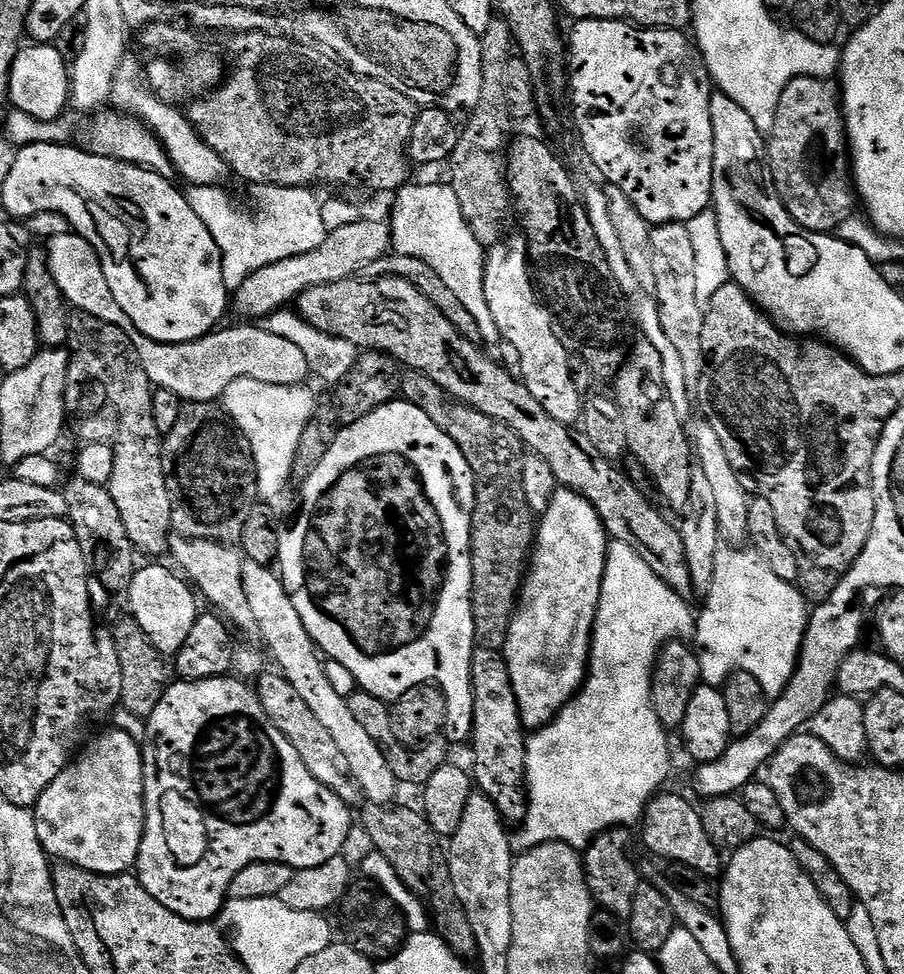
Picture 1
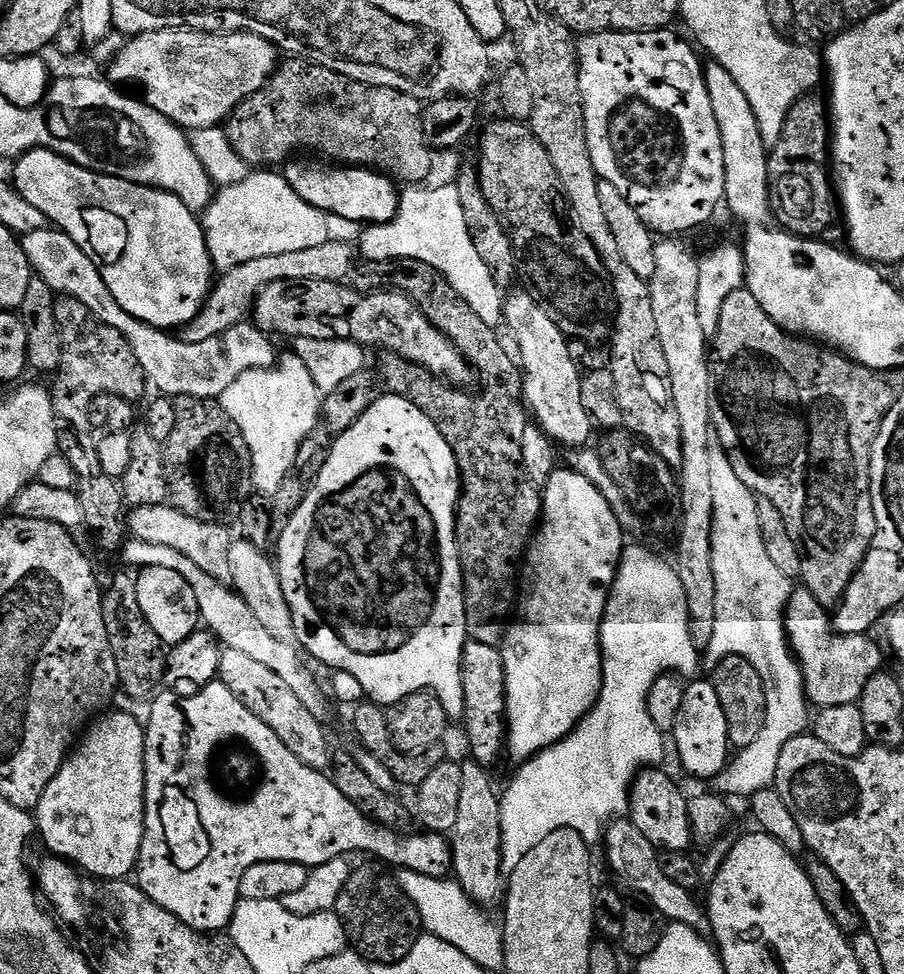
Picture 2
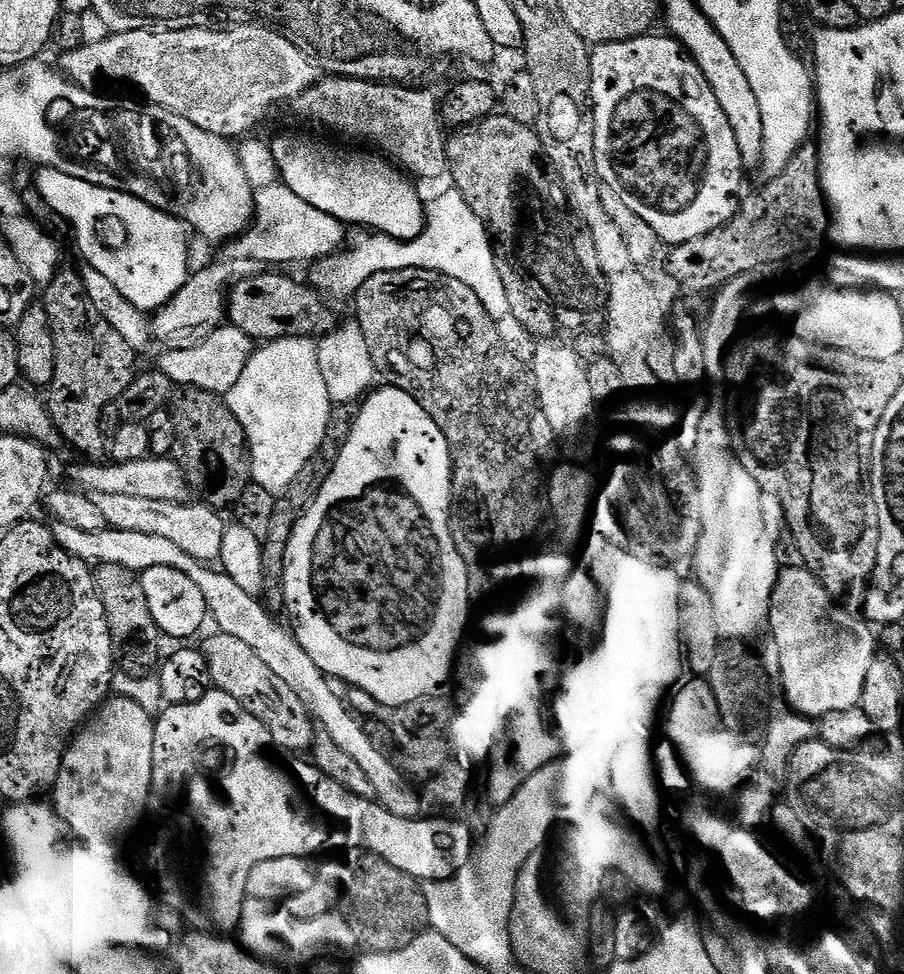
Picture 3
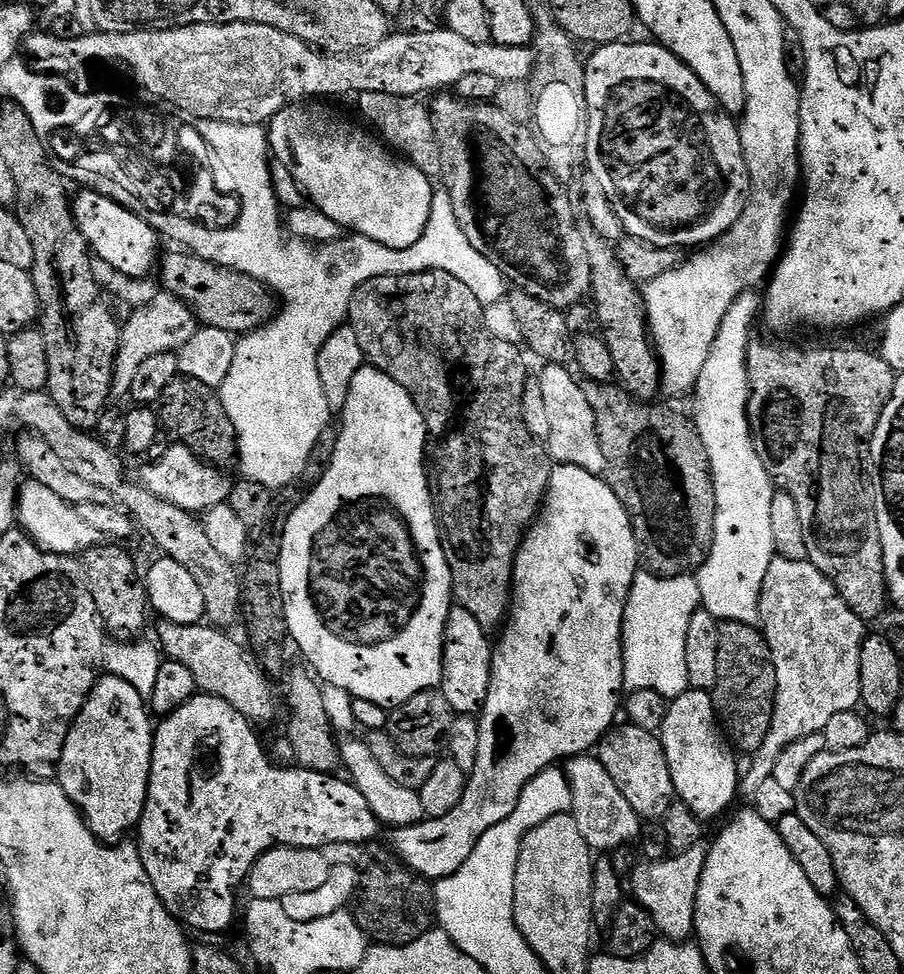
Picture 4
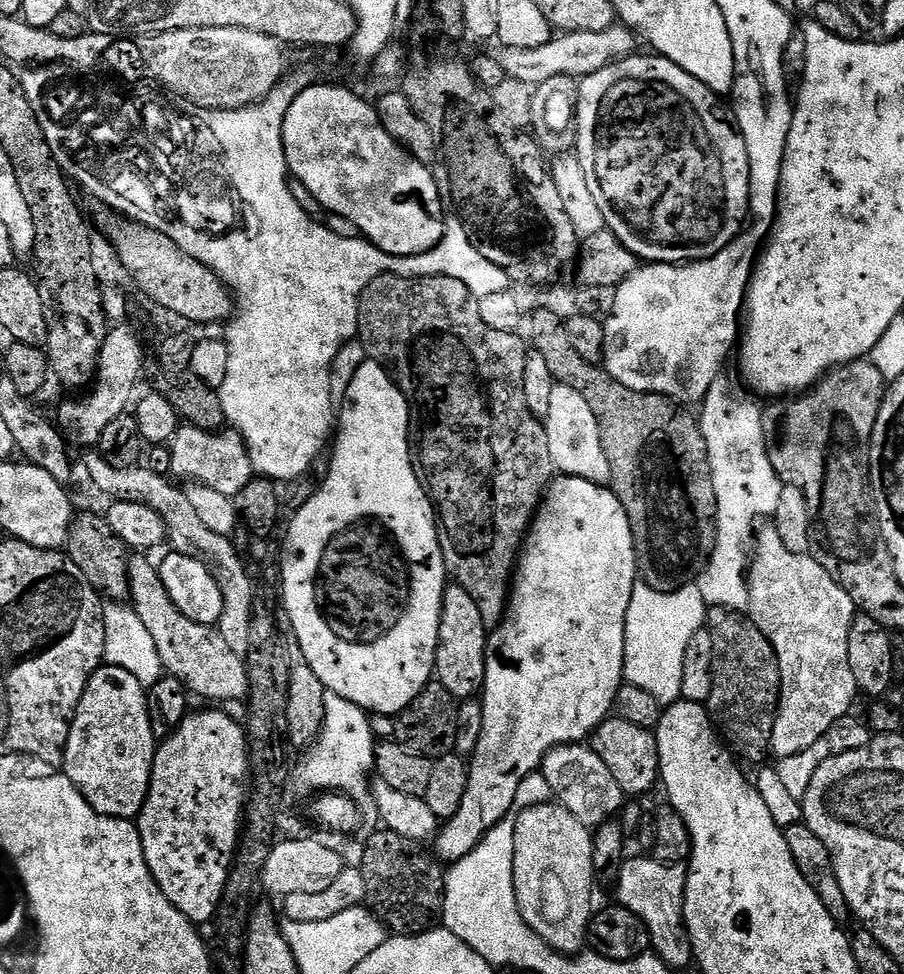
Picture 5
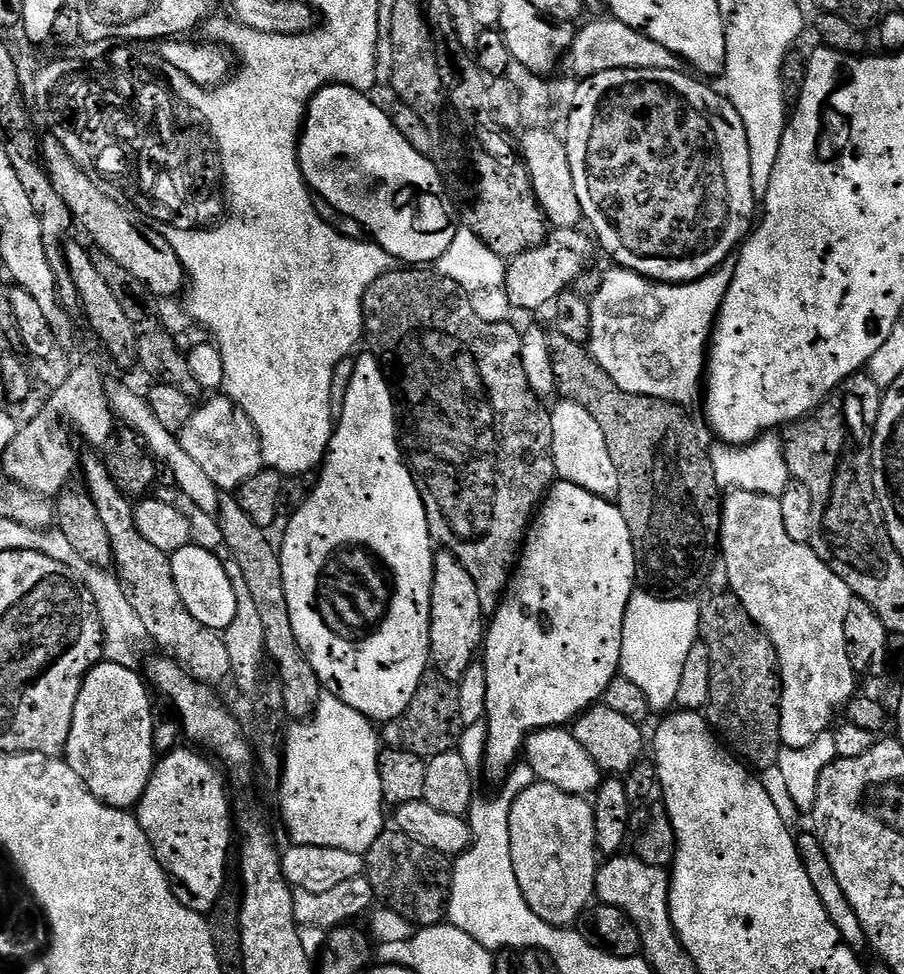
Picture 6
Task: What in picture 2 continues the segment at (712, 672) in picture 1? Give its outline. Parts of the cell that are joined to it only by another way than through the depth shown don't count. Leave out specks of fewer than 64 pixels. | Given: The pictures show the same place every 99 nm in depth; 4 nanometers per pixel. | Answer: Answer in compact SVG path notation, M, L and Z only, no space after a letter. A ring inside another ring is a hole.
M719 443L710 446L710 487L714 490L714 522L712 523L712 561L714 562L714 638L706 649L709 665L715 666L727 656L741 656L758 670L766 690L766 722L758 738L750 746L739 749L719 776L714 788L725 797L751 798L772 788L778 774L778 758L786 742L805 735L810 728L810 697L804 693L804 675L800 663L792 655L788 632L784 628L784 609L794 591L793 581L766 554L766 542L758 526L758 499L734 474L728 455Z

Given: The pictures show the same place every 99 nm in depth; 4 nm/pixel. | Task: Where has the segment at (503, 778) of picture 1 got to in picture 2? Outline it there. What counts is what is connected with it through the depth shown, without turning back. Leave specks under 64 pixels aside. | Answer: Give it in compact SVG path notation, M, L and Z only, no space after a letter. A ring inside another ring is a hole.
M475 642L464 649L462 666L462 690L464 691L464 718L462 727L468 731L468 748L471 759L479 764L493 766L506 752L506 674L504 658L497 646Z

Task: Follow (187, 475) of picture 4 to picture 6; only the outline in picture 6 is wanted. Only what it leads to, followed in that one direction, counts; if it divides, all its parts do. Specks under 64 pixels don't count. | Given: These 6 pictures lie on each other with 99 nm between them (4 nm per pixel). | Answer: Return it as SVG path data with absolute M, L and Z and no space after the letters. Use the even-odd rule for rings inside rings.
M226 396L211 397L202 408L197 407L189 418L186 426L178 434L178 439L186 454L193 458L194 462L209 476L214 482L216 488L222 492L237 491L240 485L253 477L254 474L263 469L264 463L261 458L261 442L260 435L257 433L250 418L240 408L237 408L234 403Z

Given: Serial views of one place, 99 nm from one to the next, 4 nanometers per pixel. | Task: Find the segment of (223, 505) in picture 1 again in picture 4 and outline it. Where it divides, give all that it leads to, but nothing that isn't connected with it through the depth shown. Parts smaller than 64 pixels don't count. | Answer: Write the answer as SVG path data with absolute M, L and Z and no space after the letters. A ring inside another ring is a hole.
M183 374L176 376L174 382L166 386L158 402L158 415L163 431L173 441L188 447L205 464L228 470L231 464L233 467L237 463L238 445L234 424L230 422L219 395L210 386Z

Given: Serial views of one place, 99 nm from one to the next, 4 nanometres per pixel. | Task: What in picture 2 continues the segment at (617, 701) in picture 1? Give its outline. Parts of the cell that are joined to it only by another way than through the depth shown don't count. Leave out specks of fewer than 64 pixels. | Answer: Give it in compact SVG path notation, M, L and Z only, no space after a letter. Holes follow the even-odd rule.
M629 543L621 555L616 581L612 584L612 590L608 597L608 607L604 609L602 619L604 621L599 621L598 624L598 647L604 658L604 681L600 687L600 699L597 700L592 711L585 714L580 725L577 726L571 736L558 741L557 744L550 746L546 751L539 752L531 760L524 761L515 769L516 777L513 778L512 785L506 790L503 789L500 809L502 810L502 858L504 859L505 873L510 874L514 871L518 862L522 862L522 858L526 858L526 854L530 854L530 850L534 850L534 846L538 846L538 842L542 842L542 838L546 838L546 834L554 834L554 830L559 828L572 828L590 846L599 845L610 821L613 818L623 817L628 812L632 782L636 778L636 773L646 768L663 765L666 736L665 733L658 730L658 726L654 726L653 720L650 719L650 710L646 710L646 698L650 694L650 686L654 686L657 678L668 673L684 674L687 668L695 666L696 656L698 656L698 649L690 638L686 594L682 590L682 582L678 578L675 567L669 561L667 564L662 557L655 556L650 549L643 548L640 544Z

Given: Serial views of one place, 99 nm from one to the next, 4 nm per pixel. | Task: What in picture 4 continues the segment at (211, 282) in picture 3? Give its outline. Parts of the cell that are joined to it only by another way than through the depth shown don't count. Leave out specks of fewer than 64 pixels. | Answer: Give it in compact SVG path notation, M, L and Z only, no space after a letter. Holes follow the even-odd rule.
M160 290L157 297L149 305L143 305L131 313L133 315L122 324L120 331L120 345L117 350L115 364L112 372L112 388L131 389L134 382L134 373L138 366L146 362L146 358L154 354L166 354L167 352L179 353L194 338L198 330L198 321L195 312L187 304L181 302L178 297Z

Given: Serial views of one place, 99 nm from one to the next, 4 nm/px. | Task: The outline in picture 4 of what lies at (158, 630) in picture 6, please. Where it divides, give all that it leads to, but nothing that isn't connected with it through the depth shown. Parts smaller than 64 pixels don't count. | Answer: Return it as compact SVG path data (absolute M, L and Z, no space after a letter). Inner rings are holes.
M164 622L159 626L161 628L158 647L161 653L167 659L182 662L182 666L186 666L190 674L194 674L194 682L201 693L230 702L230 706L234 706L238 714L242 714L257 725L268 724L275 718L276 692L268 681L271 679L263 667L258 666L249 649L245 645L244 649L234 637L228 636L232 634L204 622L199 624Z

